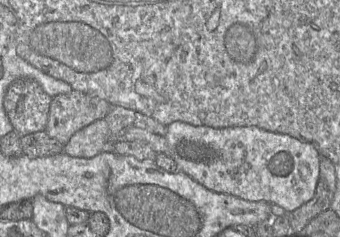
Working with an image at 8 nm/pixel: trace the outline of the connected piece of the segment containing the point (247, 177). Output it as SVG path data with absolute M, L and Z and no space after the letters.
M175 121L167 125L166 139L168 144L168 156L170 156L175 161L178 170L185 173L194 181L213 192L233 195L248 201L266 201L271 205L277 205L282 211L286 213L291 213L292 211L296 210L311 200L315 195L320 174L320 154L315 146L309 142L300 141L287 134L270 132L256 126L213 128L209 126L194 126L182 121Z

